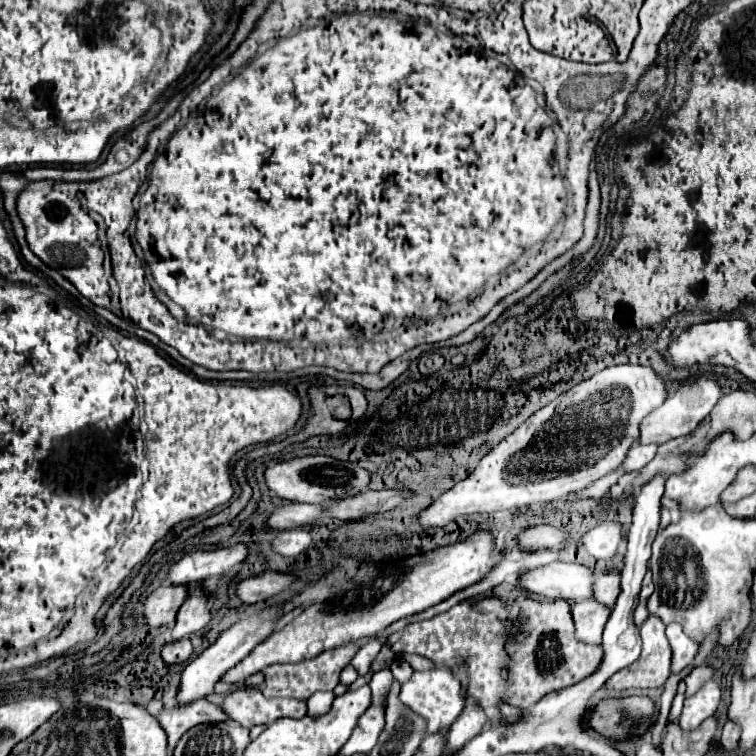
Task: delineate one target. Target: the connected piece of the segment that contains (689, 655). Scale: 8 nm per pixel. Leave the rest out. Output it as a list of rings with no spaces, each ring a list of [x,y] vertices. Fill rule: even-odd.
[[[670,623],[666,627],[666,635],[672,647],[672,673],[680,673],[686,665],[692,663],[692,659],[698,653],[698,645],[682,633],[682,627],[678,623]]]

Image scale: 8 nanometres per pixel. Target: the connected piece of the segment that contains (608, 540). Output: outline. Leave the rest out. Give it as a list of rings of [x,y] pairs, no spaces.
[[[600,521],[582,537],[586,551],[598,559],[610,559],[622,541],[620,525],[614,521]]]

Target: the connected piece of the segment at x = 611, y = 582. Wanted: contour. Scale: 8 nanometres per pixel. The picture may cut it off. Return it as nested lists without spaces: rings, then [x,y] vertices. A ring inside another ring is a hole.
[[[606,573],[606,575],[596,577],[596,581],[594,581],[594,599],[598,603],[604,603],[604,605],[612,607],[618,593],[620,593],[620,575]]]

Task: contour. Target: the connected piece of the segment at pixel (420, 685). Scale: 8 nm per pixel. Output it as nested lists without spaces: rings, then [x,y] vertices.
[[[434,667],[430,671],[414,671],[412,679],[402,685],[400,701],[428,721],[428,733],[436,733],[444,727],[450,727],[458,719],[458,715],[464,709],[466,697],[462,693],[460,681],[454,677],[450,669]]]

